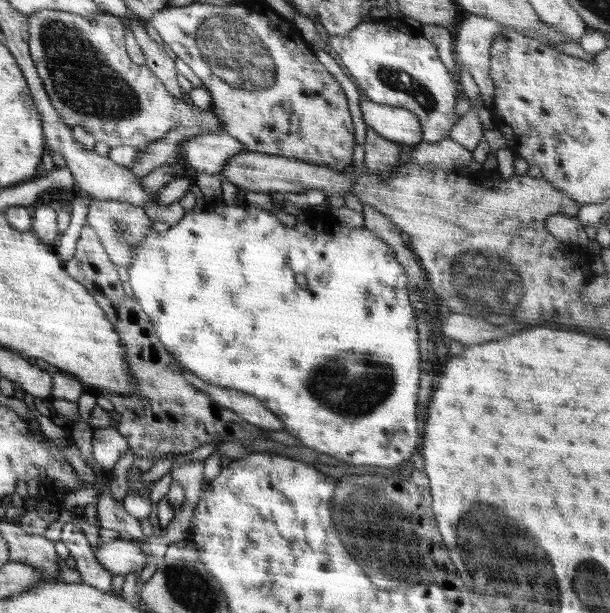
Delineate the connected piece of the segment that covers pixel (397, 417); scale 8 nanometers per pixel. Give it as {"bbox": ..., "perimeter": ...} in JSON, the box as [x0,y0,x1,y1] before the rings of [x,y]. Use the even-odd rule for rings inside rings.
{"bbox":[128,201,421,467],"perimeter":[[[242,201],[240,204],[227,205],[221,203],[219,206],[215,206],[214,210],[211,208],[209,211],[205,210],[192,210],[184,213],[184,217],[177,223],[170,227],[167,231],[157,233],[154,230],[145,235],[145,238],[135,247],[134,254],[132,254],[131,264],[128,266],[129,280],[128,283],[133,289],[133,298],[140,304],[142,312],[151,320],[153,328],[155,329],[158,339],[164,344],[167,352],[187,370],[190,370],[193,374],[196,374],[201,380],[210,382],[215,386],[221,388],[233,388],[236,391],[241,391],[258,398],[271,412],[275,413],[275,416],[279,417],[285,425],[285,430],[290,432],[297,439],[303,443],[303,447],[316,450],[320,453],[325,453],[341,460],[341,462],[347,464],[357,464],[357,466],[384,466],[394,467],[399,464],[411,460],[411,455],[416,454],[417,442],[419,442],[419,432],[417,432],[417,390],[419,390],[419,377],[420,372],[420,358],[419,349],[421,346],[418,344],[418,325],[417,316],[414,308],[411,308],[411,301],[409,292],[407,292],[407,277],[404,272],[404,267],[396,261],[393,251],[390,249],[386,242],[383,242],[374,232],[369,229],[363,228],[348,228],[343,226],[339,230],[339,226],[333,229],[322,229],[321,234],[318,233],[318,227],[313,222],[305,222],[296,224],[294,228],[289,228],[284,225],[276,216],[263,207],[259,208],[257,205],[251,204],[251,202]]]}

